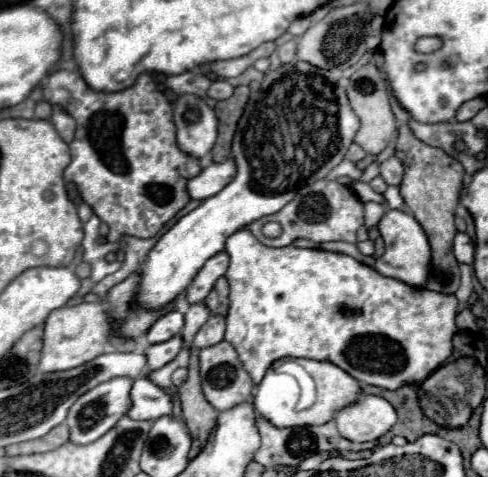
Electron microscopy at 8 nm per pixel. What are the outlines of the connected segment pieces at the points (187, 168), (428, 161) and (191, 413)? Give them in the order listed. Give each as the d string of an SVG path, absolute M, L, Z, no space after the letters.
M77 68L55 70L45 80L43 98L49 104L63 106L77 122L75 138L69 144L71 164L65 168L65 180L77 184L81 198L109 226L109 242L117 242L125 234L135 238L155 236L191 200L187 194L187 182L197 176L203 166L195 156L187 156L175 144L175 124L169 100L157 90L149 74L141 74L127 90L95 92L85 84Z
M401 118L399 138L395 144L395 156L401 160L405 168L405 176L401 182L401 196L405 198L405 204L409 206L411 214L417 218L417 222L423 226L425 234L429 236L429 244L433 248L431 258L431 278L427 288L453 294L459 288L459 264L453 256L453 236L455 236L455 222L453 212L459 204L459 194L463 190L465 170L461 162L447 156L441 148L433 148L423 144L413 136L413 132L407 126L407 118Z
M195 348L191 350L191 362L189 362L189 378L179 386L179 398L183 404L183 420L187 424L187 430L191 432L191 452L189 460L193 460L203 446L207 444L209 432L215 426L217 410L205 400L201 392L201 378L199 378L199 358Z

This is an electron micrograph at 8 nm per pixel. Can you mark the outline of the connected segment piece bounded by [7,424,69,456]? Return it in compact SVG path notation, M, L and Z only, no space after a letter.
M65 424L55 426L47 436L39 438L39 440L29 440L23 444L11 444L7 446L7 454L9 456L19 456L19 454L35 454L35 452L47 452L47 450L55 450L61 444L65 444L69 440L69 432Z

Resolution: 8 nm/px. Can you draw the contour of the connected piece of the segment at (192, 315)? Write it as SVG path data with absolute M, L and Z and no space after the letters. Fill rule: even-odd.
M201 302L201 304L189 306L189 310L187 310L187 314L185 314L185 326L183 326L183 332L181 332L185 344L191 344L195 332L207 322L209 316L211 316L211 310L207 308L207 304Z

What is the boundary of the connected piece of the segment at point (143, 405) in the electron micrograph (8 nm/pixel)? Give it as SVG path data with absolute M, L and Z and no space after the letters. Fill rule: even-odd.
M137 378L133 382L131 400L133 408L129 410L129 416L133 420L155 422L159 416L171 416L173 412L171 396L159 386L155 386L149 378Z

